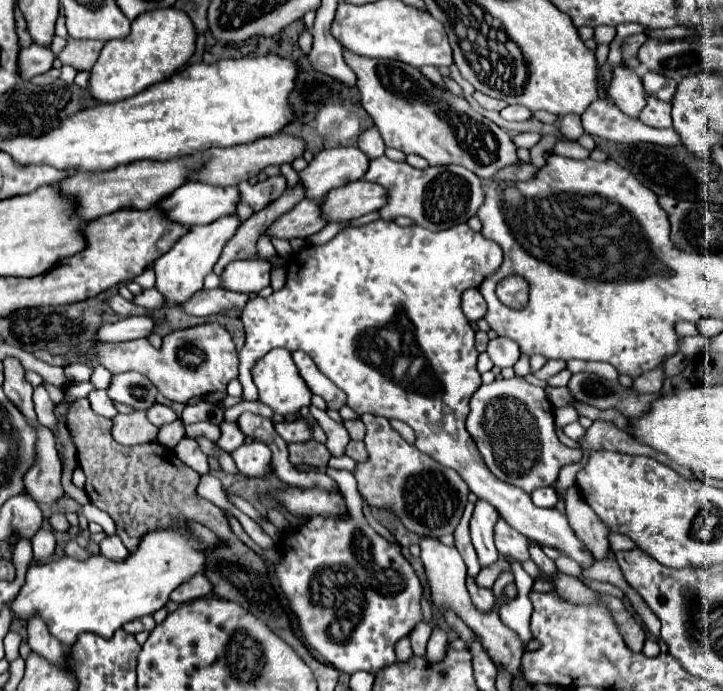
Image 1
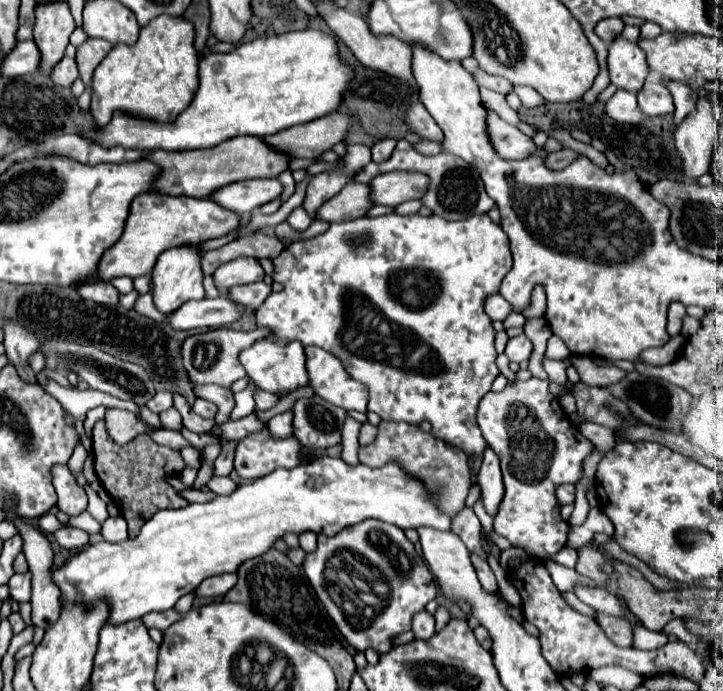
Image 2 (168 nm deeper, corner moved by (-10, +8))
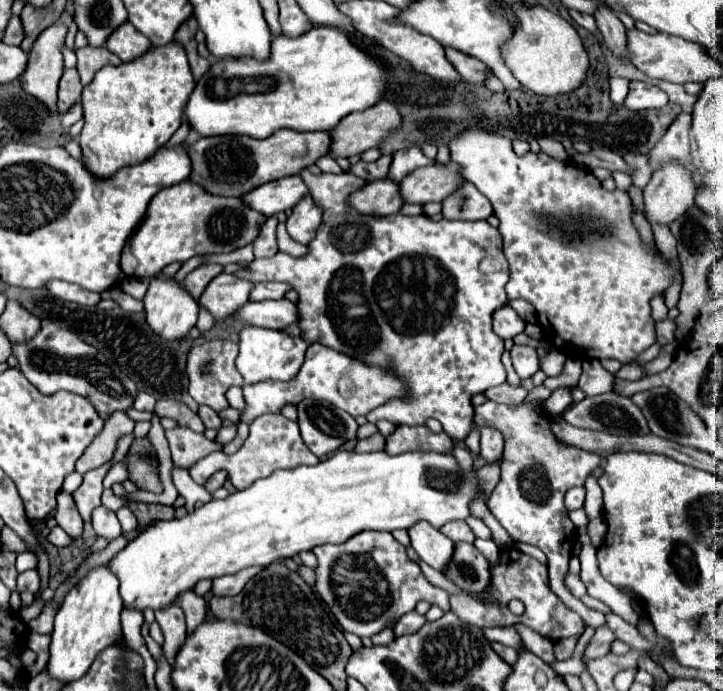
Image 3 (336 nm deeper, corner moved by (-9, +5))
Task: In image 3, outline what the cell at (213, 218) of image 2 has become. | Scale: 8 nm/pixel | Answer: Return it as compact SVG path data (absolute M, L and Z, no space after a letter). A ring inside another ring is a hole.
M180 182L160 190L148 204L148 210L122 250L120 268L130 278L156 276L172 262L186 262L198 254L232 252L250 244L260 230L264 216L246 208L240 198L214 198L194 182Z

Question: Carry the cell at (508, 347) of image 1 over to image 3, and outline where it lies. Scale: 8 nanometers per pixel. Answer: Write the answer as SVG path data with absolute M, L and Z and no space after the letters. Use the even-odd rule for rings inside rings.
M512 346L510 350L514 370L520 378L530 378L540 366L538 366L538 356L532 346Z

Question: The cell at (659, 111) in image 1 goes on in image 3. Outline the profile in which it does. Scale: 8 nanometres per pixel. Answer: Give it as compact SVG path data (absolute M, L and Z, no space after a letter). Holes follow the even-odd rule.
M630 82L630 94L626 96L624 106L628 110L652 110L652 108L664 108L668 104L666 92L662 92L658 86L650 86L646 82Z

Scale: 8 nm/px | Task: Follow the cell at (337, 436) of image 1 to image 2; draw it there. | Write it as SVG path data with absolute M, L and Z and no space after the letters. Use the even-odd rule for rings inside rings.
M381 421L377 439L367 447L359 447L359 461L367 467L383 467L389 461L399 461L409 475L423 479L427 487L437 493L439 507L449 517L455 517L465 507L465 499L471 489L469 457L457 447L451 447L449 443L435 439L431 433L421 431L417 425Z

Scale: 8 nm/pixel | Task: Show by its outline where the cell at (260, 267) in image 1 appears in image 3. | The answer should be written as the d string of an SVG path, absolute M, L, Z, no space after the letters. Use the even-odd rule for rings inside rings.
M222 272L206 286L198 302L212 312L216 322L222 322L226 316L230 316L234 310L238 310L238 306L242 306L248 300L250 290L252 290L250 280Z

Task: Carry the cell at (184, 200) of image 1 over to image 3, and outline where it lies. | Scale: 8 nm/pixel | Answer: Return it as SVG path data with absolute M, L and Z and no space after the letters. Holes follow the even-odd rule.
M290 176L254 188L250 194L242 196L242 202L246 202L246 206L264 216L272 216L288 208L294 208L306 192L308 188L304 180L300 176Z

